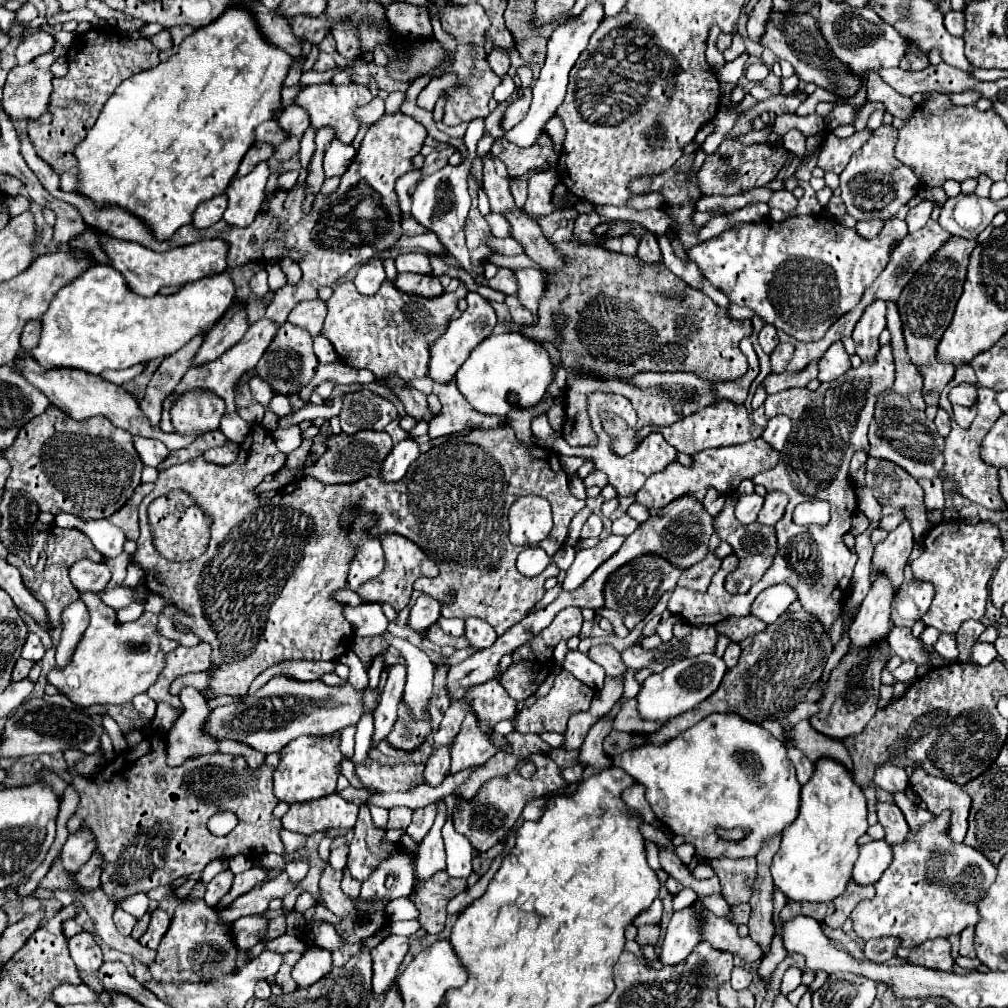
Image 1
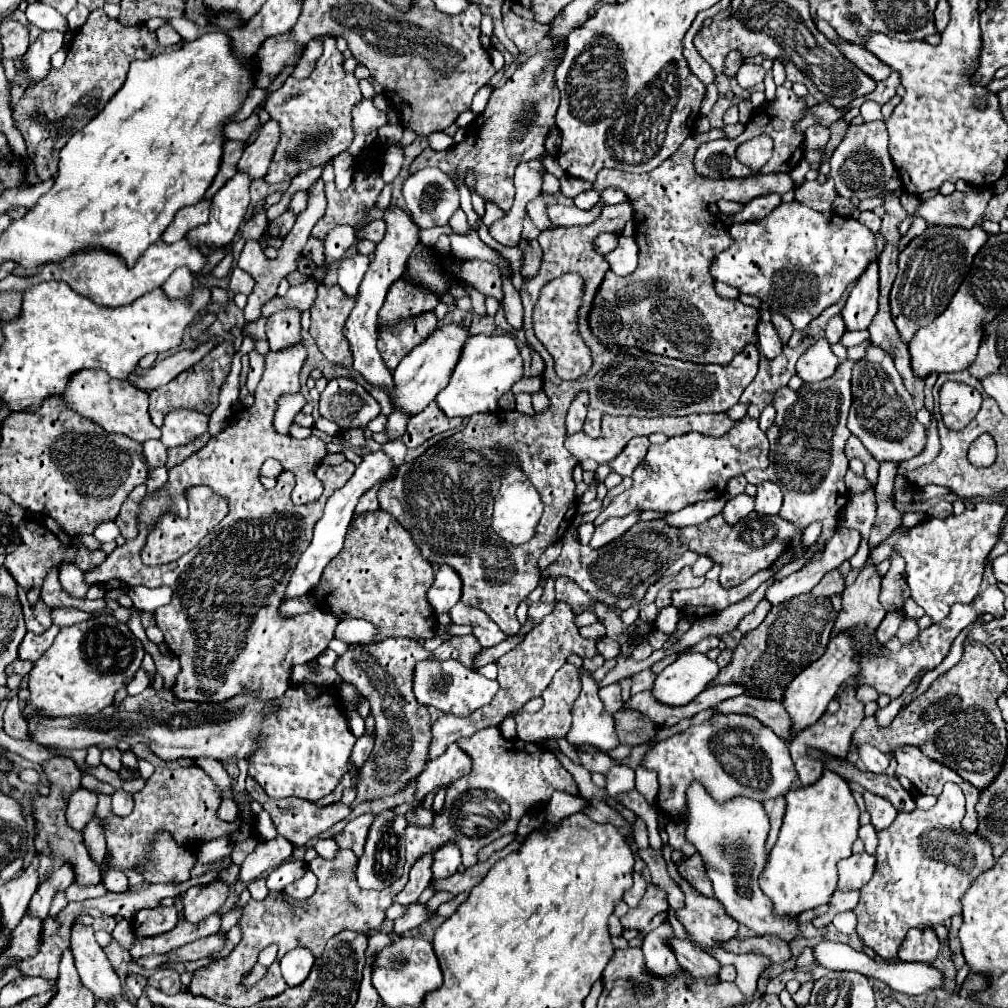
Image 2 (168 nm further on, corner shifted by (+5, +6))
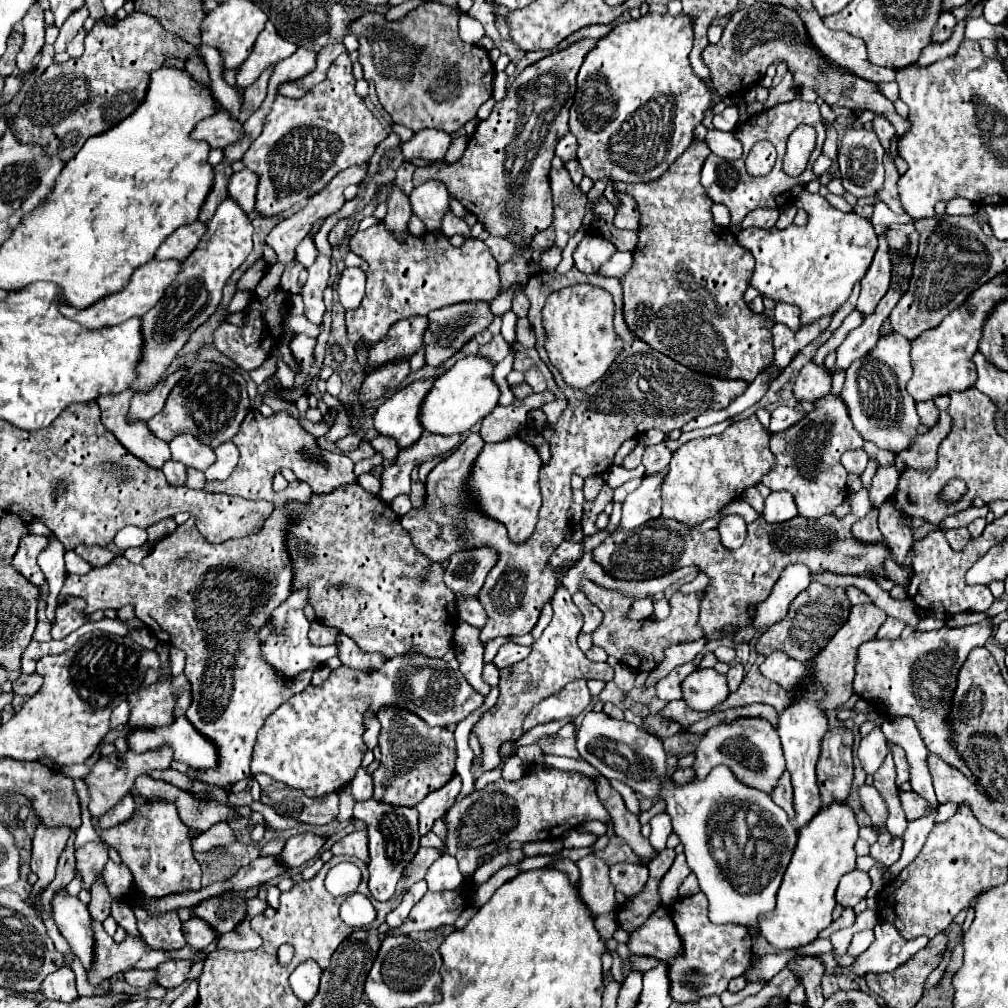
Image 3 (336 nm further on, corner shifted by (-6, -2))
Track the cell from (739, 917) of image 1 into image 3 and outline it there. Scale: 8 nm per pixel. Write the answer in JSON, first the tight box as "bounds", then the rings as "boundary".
{"bounds":[668,893,752,1001],"boundary":[[[704,893],[682,897],[672,905],[672,919],[684,939],[684,955],[668,963],[672,967],[674,1001],[696,1001],[704,995],[720,995],[730,979],[744,975],[752,957],[752,937],[746,927],[716,925],[708,919],[708,899]]]}

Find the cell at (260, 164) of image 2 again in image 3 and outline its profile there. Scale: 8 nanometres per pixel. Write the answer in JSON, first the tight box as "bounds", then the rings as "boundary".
{"bounds":[228,169,260,213],"boundary":[[[244,169],[240,173],[234,173],[230,183],[228,183],[228,195],[232,199],[236,199],[246,213],[250,213],[256,205],[256,193],[258,193],[258,181],[260,177],[250,171],[250,169]]]}

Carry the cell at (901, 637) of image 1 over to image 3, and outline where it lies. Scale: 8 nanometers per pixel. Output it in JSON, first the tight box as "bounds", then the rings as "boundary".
{"bounds":[878,617,904,641],"boundary":[[[888,617],[884,621],[884,625],[880,627],[880,631],[878,631],[878,639],[890,639],[892,641],[892,639],[898,639],[902,631],[904,631],[904,623]]]}

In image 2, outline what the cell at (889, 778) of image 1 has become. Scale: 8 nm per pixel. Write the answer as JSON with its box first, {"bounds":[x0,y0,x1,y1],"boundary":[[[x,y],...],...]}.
{"bounds":[859,745,889,773],"boundary":[[[861,745],[859,757],[861,757],[863,765],[867,767],[867,771],[871,771],[871,773],[883,773],[889,767],[889,757],[873,745]]]}

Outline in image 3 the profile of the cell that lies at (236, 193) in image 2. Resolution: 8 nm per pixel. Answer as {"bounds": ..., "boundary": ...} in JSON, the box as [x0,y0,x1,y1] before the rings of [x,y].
{"bounds":[132,197,254,393],"boundary":[[[232,197],[220,203],[216,215],[208,221],[204,239],[200,239],[198,247],[182,263],[176,283],[172,283],[156,307],[142,317],[144,359],[138,367],[138,383],[134,383],[132,389],[138,393],[150,391],[160,375],[172,365],[174,357],[180,353],[194,329],[198,329],[216,311],[226,279],[246,261],[252,251],[252,229],[254,227],[248,219],[248,213],[244,213],[244,209]]]}

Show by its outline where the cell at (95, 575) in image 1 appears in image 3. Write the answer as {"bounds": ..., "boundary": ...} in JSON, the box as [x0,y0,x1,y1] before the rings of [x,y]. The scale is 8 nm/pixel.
{"bounds":[74,547,114,567],"boundary":[[[76,547],[74,549],[84,561],[88,561],[92,567],[104,567],[114,559],[114,553],[108,551],[106,547]]]}

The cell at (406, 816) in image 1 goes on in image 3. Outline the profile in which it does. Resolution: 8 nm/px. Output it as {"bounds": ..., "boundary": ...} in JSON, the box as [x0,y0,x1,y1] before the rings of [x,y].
{"bounds":[330,831,368,863],"boundary":[[[352,831],[346,837],[342,837],[338,843],[332,845],[330,849],[334,855],[356,855],[364,863],[368,863],[368,833],[362,831]]]}

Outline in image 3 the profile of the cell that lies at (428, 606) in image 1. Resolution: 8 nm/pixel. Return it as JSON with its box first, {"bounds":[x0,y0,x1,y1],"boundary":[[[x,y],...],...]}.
{"bounds":[444,547,496,601],"boundary":[[[490,547],[456,553],[448,561],[444,583],[448,585],[448,589],[454,591],[456,601],[476,597],[494,563],[496,563],[496,551]]]}

